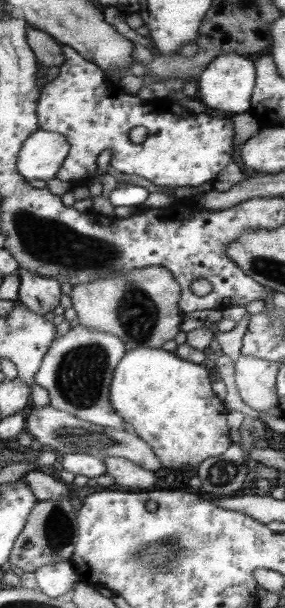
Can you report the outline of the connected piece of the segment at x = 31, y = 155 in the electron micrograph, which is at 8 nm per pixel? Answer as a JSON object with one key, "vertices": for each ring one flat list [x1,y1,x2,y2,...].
{"vertices":[[39,129,33,133,21,148,17,162,18,169,28,182,34,182,35,179,51,181,61,171,62,165,65,163,71,148,72,145,65,135]]}

